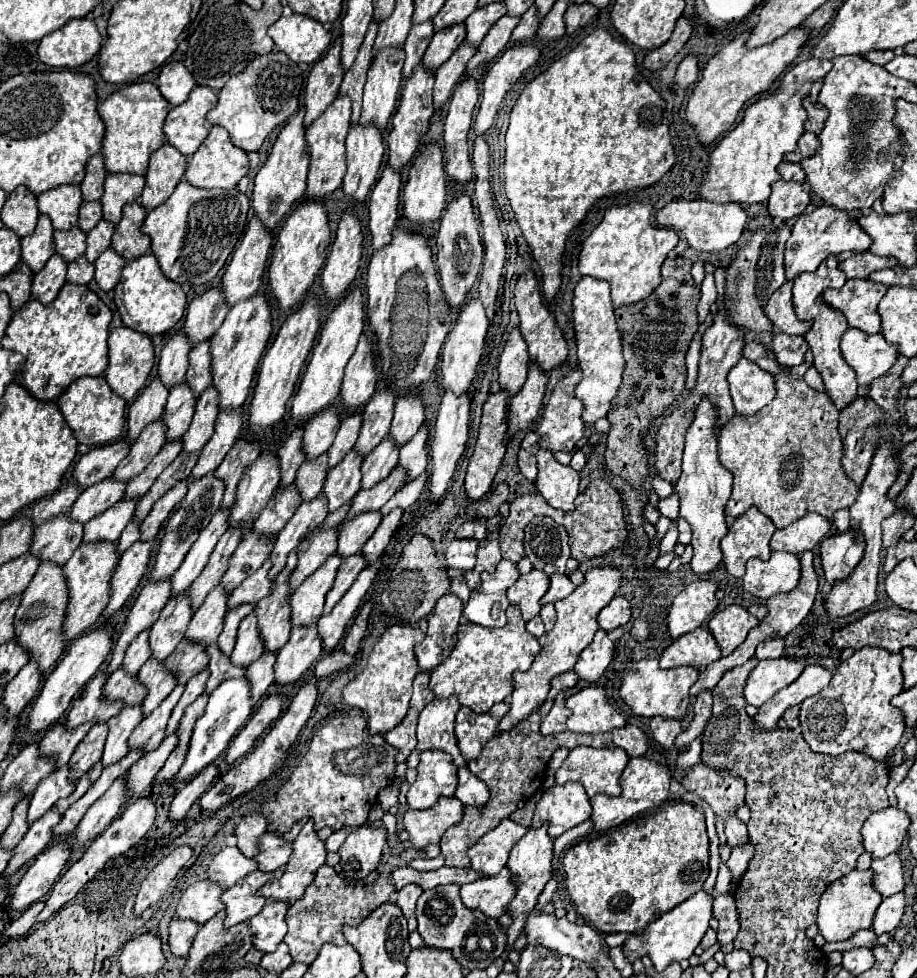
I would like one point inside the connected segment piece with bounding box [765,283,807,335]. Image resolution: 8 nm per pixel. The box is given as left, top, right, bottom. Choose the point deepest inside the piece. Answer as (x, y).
(779, 309)

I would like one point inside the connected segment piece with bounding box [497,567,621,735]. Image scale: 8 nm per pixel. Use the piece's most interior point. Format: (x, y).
(576, 624)

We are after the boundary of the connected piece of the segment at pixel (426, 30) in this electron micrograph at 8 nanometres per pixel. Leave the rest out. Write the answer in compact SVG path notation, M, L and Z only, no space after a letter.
M423 21L421 25L413 25L411 31L409 31L409 37L405 41L405 53L407 53L407 59L405 59L405 65L403 65L403 77L411 77L415 65L423 59L425 55L425 49L433 37L435 29L433 29L433 21Z

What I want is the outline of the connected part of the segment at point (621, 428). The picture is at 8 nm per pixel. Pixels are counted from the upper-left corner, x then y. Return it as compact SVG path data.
M673 257L665 259L663 281L647 299L637 305L615 309L615 319L623 339L625 373L607 413L611 431L607 433L605 463L615 475L623 477L635 487L649 477L643 433L647 433L655 417L661 417L671 409L685 387L685 353L699 327L699 297L701 291L699 287L695 287L691 277L691 259Z

